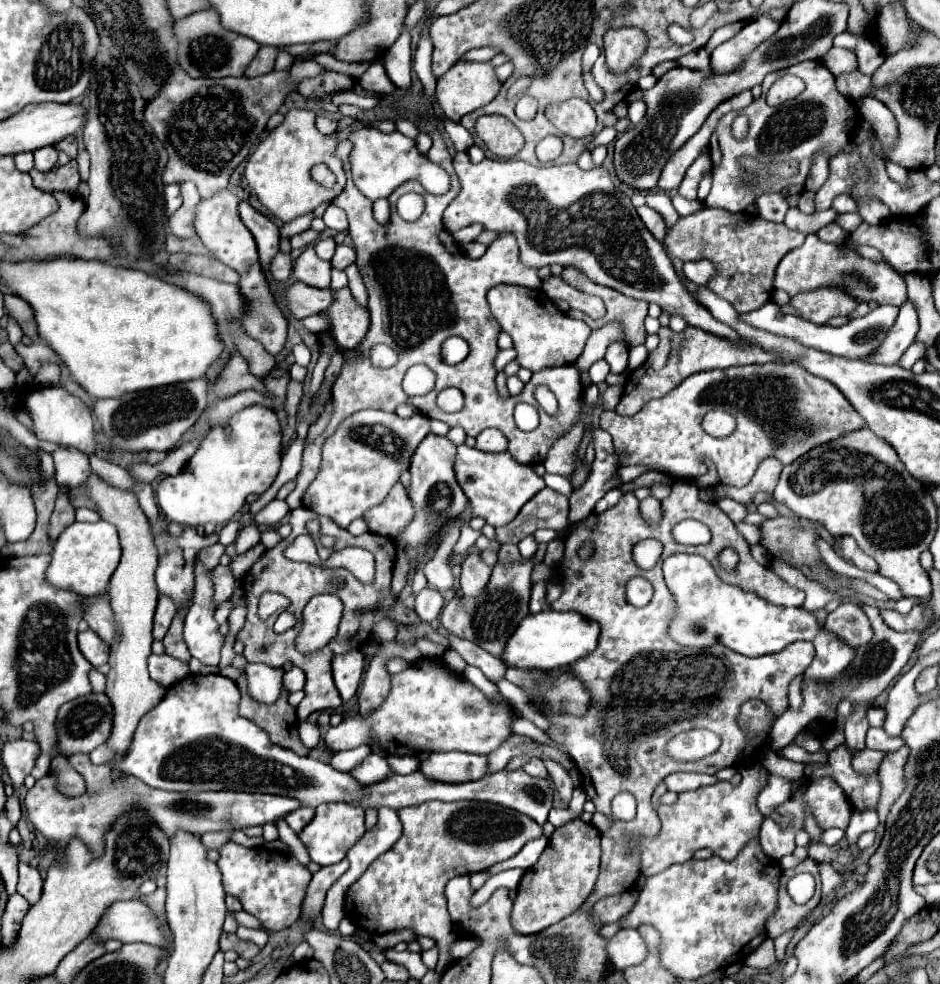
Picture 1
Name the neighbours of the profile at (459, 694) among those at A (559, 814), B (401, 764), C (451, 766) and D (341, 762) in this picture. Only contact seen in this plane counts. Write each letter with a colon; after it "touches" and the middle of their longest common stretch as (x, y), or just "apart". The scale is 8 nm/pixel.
A: apart
B: touches (402, 756)
C: touches (457, 751)
D: touches (350, 749)

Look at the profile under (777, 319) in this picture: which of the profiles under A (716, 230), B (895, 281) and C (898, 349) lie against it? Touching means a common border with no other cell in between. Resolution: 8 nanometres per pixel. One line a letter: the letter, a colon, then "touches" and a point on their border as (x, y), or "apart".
A: touches (757, 308)
B: touches (890, 303)
C: touches (885, 334)

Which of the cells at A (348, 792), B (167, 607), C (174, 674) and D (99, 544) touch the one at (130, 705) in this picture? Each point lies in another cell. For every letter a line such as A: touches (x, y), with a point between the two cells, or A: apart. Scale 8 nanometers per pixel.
A: touches (137, 726)
B: touches (153, 616)
C: touches (151, 676)
D: touches (119, 545)

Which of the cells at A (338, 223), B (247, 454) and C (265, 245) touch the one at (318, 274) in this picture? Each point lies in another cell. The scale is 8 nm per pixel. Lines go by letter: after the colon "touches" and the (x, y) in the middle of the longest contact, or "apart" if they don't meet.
A: apart
B: apart
C: apart

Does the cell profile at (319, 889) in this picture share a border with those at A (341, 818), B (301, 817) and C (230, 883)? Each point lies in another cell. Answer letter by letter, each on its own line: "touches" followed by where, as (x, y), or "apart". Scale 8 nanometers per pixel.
A: touches (333, 863)
B: apart
C: touches (304, 896)

